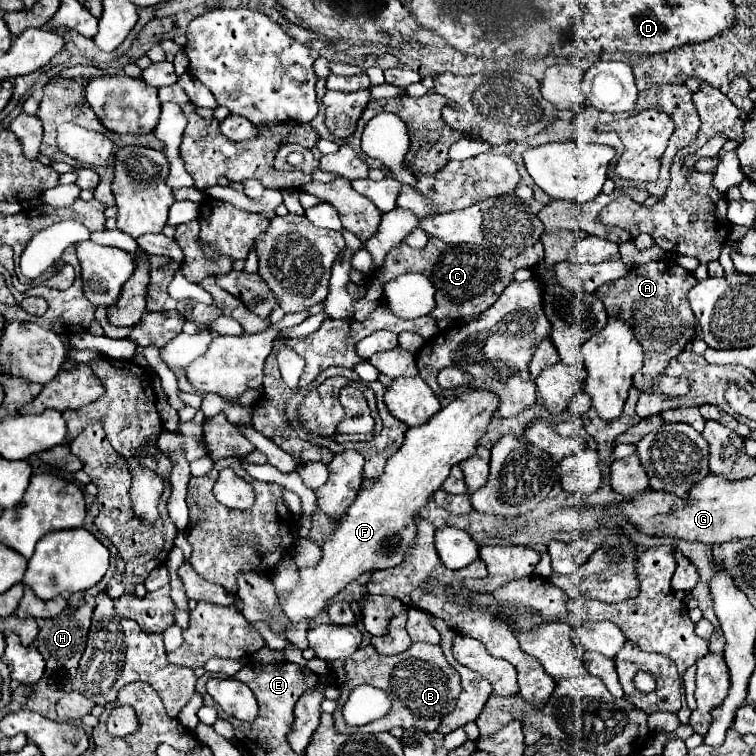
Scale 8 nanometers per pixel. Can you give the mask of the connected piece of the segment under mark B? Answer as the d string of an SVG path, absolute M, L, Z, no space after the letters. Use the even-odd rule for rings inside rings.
M415 642L411 644L403 654L395 656L381 656L375 652L375 648L361 646L357 652L345 660L333 660L329 662L329 674L333 680L333 686L341 690L341 696L337 698L337 710L333 712L335 728L343 734L357 734L357 732L389 732L395 726L401 728L419 728L427 734L435 732L441 724L441 720L455 708L457 696L461 694L461 676L451 664L445 660L439 644L427 644L427 642ZM359 684L371 684L377 688L383 688L391 702L391 714L377 720L369 726L345 726L341 708L349 696L349 692Z

